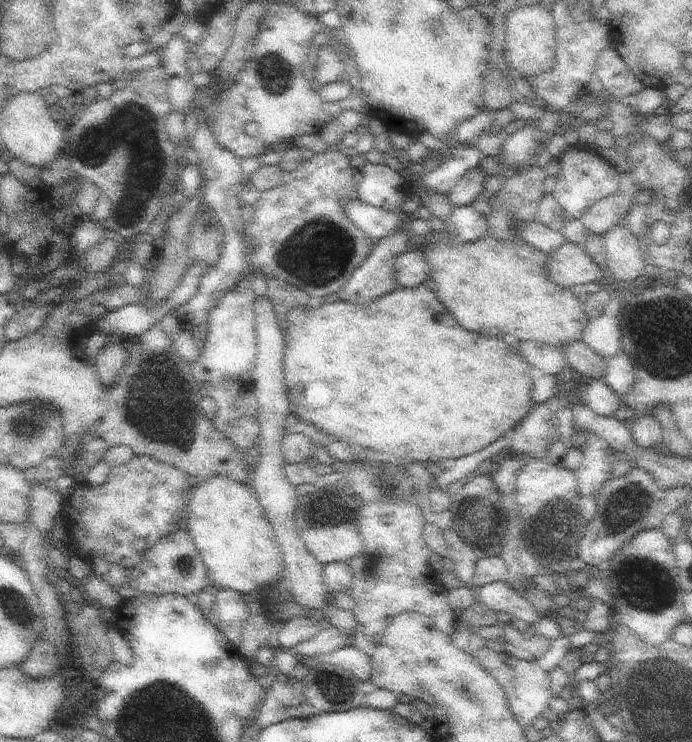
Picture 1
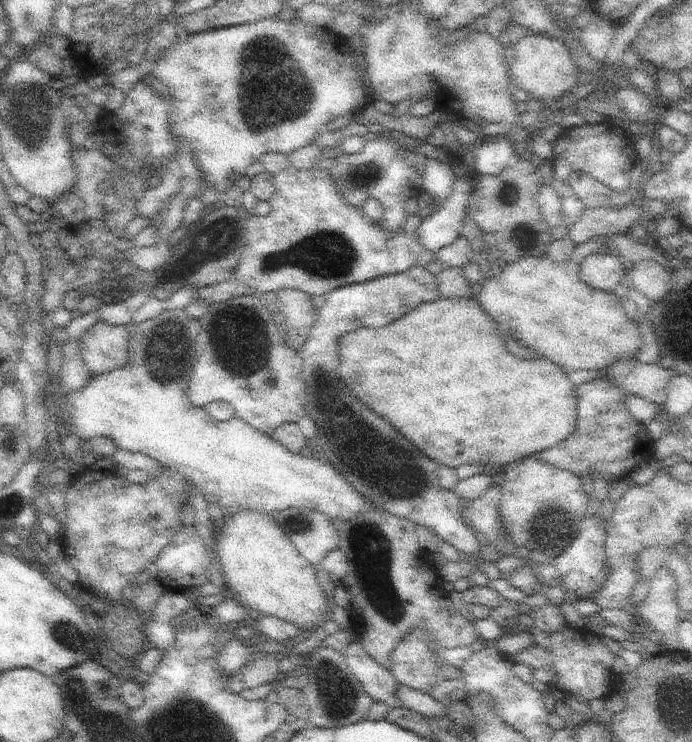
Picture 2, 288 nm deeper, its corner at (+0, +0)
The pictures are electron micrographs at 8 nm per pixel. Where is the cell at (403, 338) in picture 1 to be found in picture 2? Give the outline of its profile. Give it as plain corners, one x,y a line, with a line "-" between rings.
451,296
451,298
437,298
435,302
423,302
417,308
411,308
405,312
405,316
399,316
391,324
383,328
357,328
347,334
341,334
337,340
337,350
339,350
339,380
343,382
343,388
355,396
357,402
361,402
365,408
369,408
375,416
385,418
389,424
393,424
403,438
407,438
413,448
423,452
429,460
433,460
437,466
449,466
449,468
459,468
459,466
469,466
469,464
479,464
481,468
489,466
509,466
513,462
519,462
527,456
535,456
537,452
543,452
545,448
553,448
561,444
573,430
575,430
575,418
577,418
577,402
575,402
575,386
569,382
567,372
549,360
539,360
539,356
531,360
521,360
517,356
511,356
507,352
507,346
503,342
503,334
499,326
481,310
475,298
461,298
461,296

